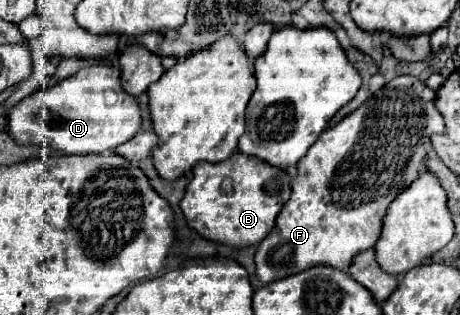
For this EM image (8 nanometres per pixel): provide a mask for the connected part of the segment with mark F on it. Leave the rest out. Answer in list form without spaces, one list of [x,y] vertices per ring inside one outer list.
[[[398,76],[366,100],[356,112],[334,128],[324,130],[316,144],[298,160],[298,176],[292,182],[292,196],[278,214],[276,228],[256,248],[256,278],[264,284],[288,278],[314,266],[348,270],[354,256],[376,244],[382,232],[382,218],[390,202],[406,190],[424,170],[426,148],[432,134],[444,132],[444,120],[434,106],[436,92],[414,76]]]

